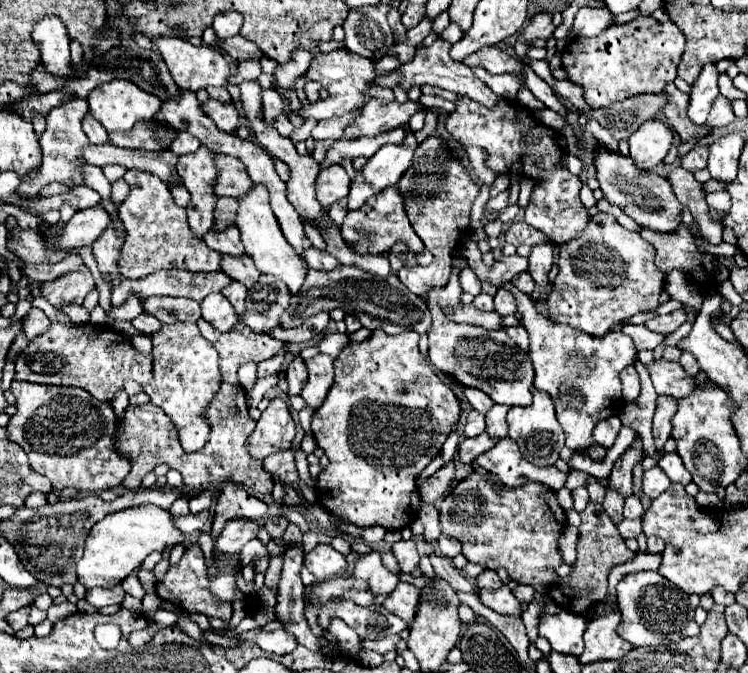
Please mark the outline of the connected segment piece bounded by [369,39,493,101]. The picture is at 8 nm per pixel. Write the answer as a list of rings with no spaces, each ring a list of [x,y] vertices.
[[[437,39],[431,47],[425,47],[425,49],[417,49],[415,53],[415,59],[407,65],[401,65],[397,71],[389,71],[389,73],[383,73],[379,75],[373,83],[369,83],[369,89],[373,87],[381,87],[381,89],[395,89],[395,87],[401,87],[405,93],[411,89],[411,87],[423,87],[423,85],[433,85],[433,87],[441,87],[441,83],[445,83],[445,89],[449,91],[455,91],[461,95],[461,91],[465,91],[465,97],[467,95],[473,95],[473,99],[489,99],[489,95],[493,95],[493,91],[481,83],[473,71],[463,65],[463,63],[457,63],[451,59],[449,55],[449,43],[447,41],[441,41]]]

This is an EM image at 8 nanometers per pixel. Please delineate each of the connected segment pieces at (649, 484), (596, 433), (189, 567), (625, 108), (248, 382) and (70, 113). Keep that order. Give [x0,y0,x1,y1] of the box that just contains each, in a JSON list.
[[643,467,671,499],[593,415,621,447],[157,543,231,619],[593,95,665,141],[238,363,257,391],[17,99,89,197]]

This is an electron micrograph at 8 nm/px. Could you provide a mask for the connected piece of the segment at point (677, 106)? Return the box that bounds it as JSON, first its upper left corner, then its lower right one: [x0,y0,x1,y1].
[663,83,709,141]

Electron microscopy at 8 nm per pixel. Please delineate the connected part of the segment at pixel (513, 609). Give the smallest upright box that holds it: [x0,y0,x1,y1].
[479,585,523,617]

